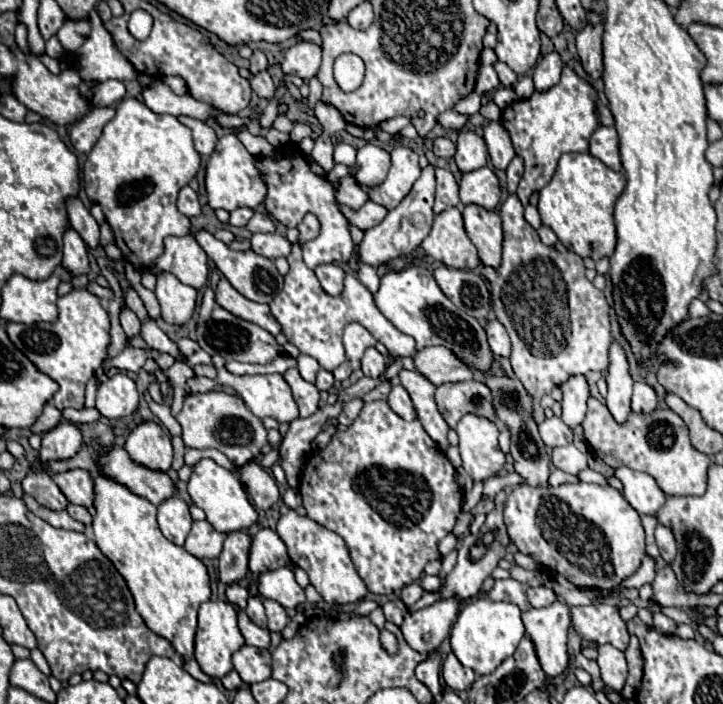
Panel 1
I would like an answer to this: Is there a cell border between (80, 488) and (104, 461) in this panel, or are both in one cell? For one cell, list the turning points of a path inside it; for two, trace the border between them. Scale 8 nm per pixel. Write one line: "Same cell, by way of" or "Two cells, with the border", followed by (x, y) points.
Two cells, with the border (50, 472), (65, 472), (66, 470), (73, 470), (74, 468), (83, 468), (84, 470), (89, 470), (91, 472), (91, 475), (94, 476)

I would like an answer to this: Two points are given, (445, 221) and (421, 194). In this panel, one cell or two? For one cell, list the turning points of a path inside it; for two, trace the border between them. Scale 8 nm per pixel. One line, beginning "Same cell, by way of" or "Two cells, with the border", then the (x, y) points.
Two cells, with the border (420, 250), (424, 238), (428, 236), (430, 230), (432, 229), (435, 214)

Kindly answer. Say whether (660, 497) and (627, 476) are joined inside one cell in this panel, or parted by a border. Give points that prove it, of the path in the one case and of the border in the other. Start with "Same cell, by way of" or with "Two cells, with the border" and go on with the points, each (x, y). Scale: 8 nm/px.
Same cell, by way of (644, 482)

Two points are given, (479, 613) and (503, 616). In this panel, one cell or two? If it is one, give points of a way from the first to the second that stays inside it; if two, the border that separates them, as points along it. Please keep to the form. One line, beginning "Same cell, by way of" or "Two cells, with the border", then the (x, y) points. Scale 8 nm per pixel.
Same cell, by way of (493, 623)

